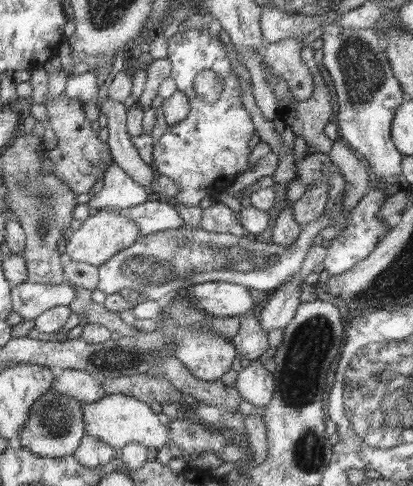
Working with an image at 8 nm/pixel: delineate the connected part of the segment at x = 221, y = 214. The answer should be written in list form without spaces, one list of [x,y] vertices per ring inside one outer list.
[[[217,200],[203,210],[199,227],[202,230],[206,230],[206,232],[219,232],[220,234],[232,234],[239,237],[253,237],[241,225],[238,213]]]

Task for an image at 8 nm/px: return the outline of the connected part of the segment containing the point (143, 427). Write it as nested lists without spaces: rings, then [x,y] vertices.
[[[125,394],[104,395],[91,403],[82,403],[82,419],[84,431],[87,435],[112,446],[122,448],[125,445],[136,443],[148,448],[162,448],[169,444],[170,426],[164,426],[158,415],[154,414],[149,404],[140,401],[134,396]]]

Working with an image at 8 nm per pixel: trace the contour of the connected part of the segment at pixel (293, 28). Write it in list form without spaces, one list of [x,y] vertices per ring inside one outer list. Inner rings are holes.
[[[261,7],[261,31],[268,44],[286,38],[297,38],[320,28],[324,24],[322,15],[307,16],[284,12],[275,7]]]

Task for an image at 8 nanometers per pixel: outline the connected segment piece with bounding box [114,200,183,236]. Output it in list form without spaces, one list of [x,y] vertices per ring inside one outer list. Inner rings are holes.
[[[148,200],[131,209],[114,211],[119,211],[119,214],[133,220],[140,229],[140,235],[144,236],[183,226],[182,217],[172,200]]]

